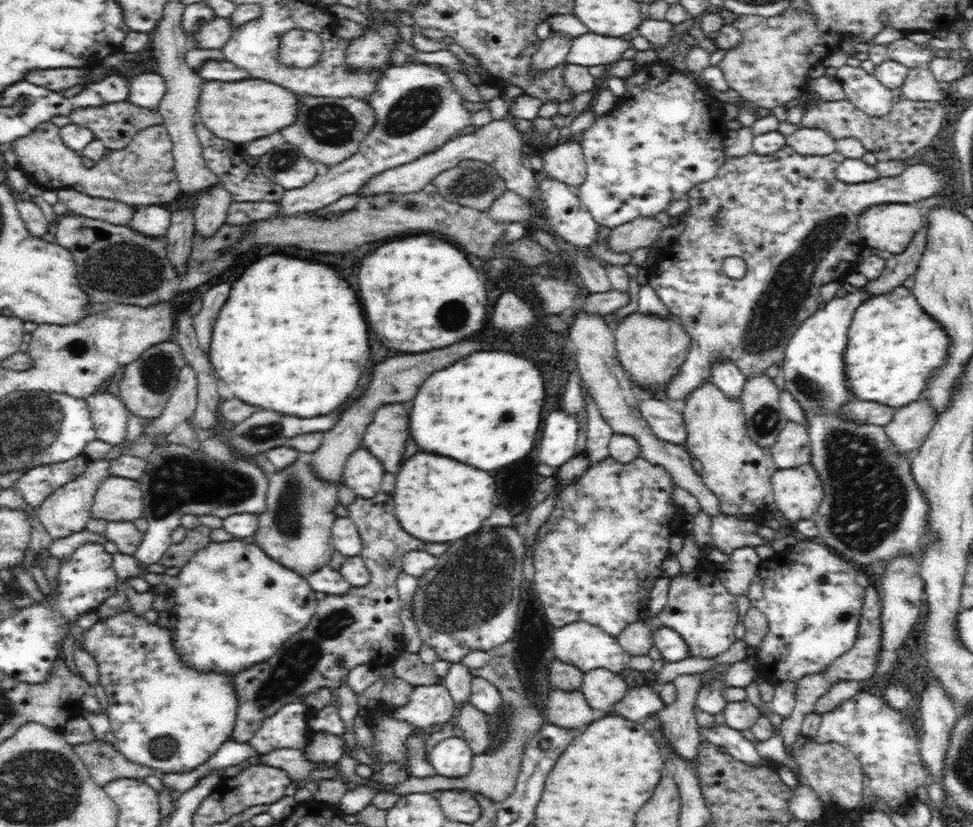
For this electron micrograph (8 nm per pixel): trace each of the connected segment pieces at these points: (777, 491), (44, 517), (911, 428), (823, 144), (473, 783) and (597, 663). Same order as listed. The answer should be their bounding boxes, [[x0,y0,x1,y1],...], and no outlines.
[[771,463,824,524],[35,458,112,540],[883,398,936,454],[786,129,836,155],[367,654,548,803],[553,621,631,673]]

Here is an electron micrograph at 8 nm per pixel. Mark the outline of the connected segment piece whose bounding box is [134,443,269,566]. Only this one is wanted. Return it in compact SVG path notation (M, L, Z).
M158 445L145 456L145 469L137 481L143 494L143 517L148 521L148 529L134 552L142 566L159 562L173 543L172 533L185 515L210 515L224 520L233 515L266 510L268 476L254 461L234 453L228 460L216 460L205 451L184 445Z

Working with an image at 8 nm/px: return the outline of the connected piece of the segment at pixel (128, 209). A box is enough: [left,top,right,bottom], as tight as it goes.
[57,188,136,225]

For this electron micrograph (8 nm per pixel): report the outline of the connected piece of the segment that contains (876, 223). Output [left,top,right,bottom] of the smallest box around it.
[857,203,923,254]

